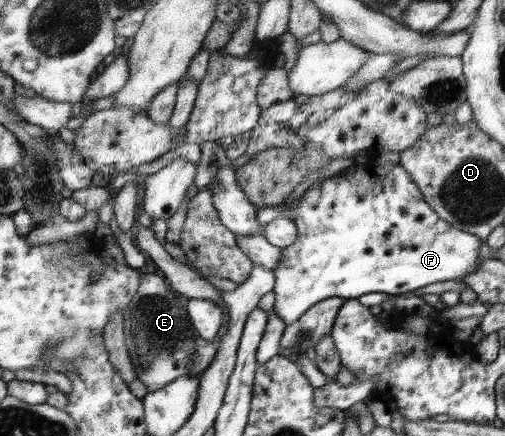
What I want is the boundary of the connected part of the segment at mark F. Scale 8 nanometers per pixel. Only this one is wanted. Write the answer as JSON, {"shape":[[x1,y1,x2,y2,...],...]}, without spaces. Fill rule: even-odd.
{"shape":[[371,156,368,162,354,163,340,174,321,181,321,187,309,187,295,208,292,219,297,227,297,240,281,250,280,263,273,270,276,278,273,310,286,326,328,298,357,299,371,292,411,294,427,284,460,280,478,268,479,248,484,240,443,220,424,199,412,176,399,163,393,164,382,157]]}

